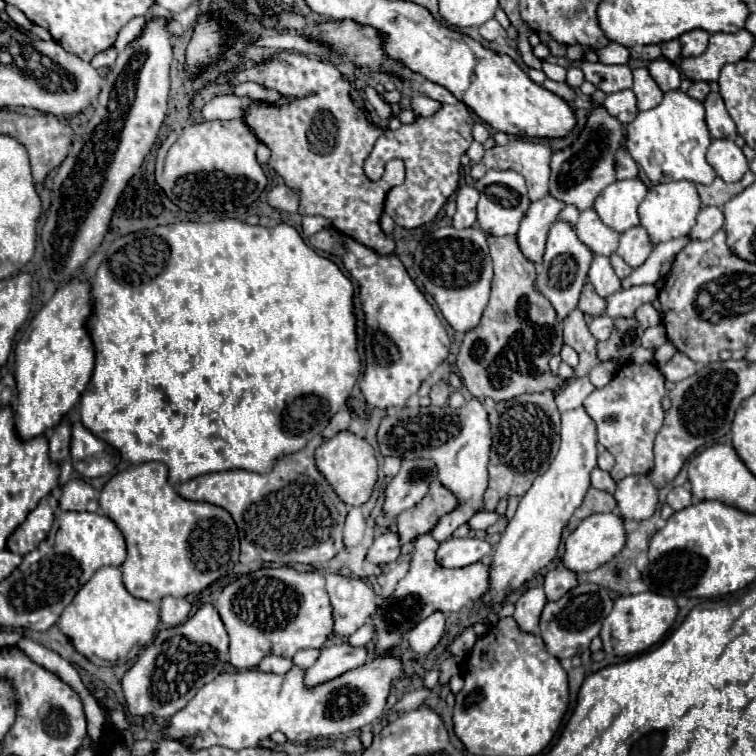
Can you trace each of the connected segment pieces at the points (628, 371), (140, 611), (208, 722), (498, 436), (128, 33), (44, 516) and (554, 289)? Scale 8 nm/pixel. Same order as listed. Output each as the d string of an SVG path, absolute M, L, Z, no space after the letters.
M626 362L618 368L608 386L594 390L584 400L584 408L598 428L598 442L616 458L616 464L610 472L616 482L632 474L648 474L654 468L652 446L664 422L664 396L664 376L654 362L646 362L640 366L634 362Z
M116 566L100 568L88 584L80 588L72 604L60 616L62 632L72 640L76 652L88 660L116 662L126 658L132 646L146 646L154 640L160 622L160 608L154 602L134 598L122 584L122 572Z
M396 654L376 656L374 660L312 688L304 684L304 670L298 666L292 666L284 676L260 670L220 674L204 684L200 692L170 718L166 736L188 742L194 748L220 744L230 750L242 750L270 738L276 730L284 732L290 742L300 744L306 744L312 738L348 734L374 722L382 714L390 688L400 674L402 660Z
M550 390L538 394L522 394L506 402L498 402L490 412L492 424L492 454L490 482L484 494L484 510L496 510L498 502L508 496L522 496L540 472L548 470L552 456L560 446L560 412Z
M150 10L146 16L140 16L140 18L132 18L120 32L118 32L118 38L116 38L116 42L114 42L114 50L116 52L122 52L124 48L126 48L126 44L128 42L132 42L138 34L140 34L140 28L150 20L154 16L154 12Z
M53 495L42 499L42 502L28 514L28 518L12 532L8 538L8 550L16 554L28 554L32 552L42 540L46 540L52 520L54 520L55 504Z
M558 220L552 224L548 232L544 262L542 262L542 274L538 276L538 288L544 292L544 296L550 300L550 304L556 308L558 318L564 318L568 312L572 312L578 306L580 290L588 280L588 270L594 260L592 250L578 238L574 226L570 222Z

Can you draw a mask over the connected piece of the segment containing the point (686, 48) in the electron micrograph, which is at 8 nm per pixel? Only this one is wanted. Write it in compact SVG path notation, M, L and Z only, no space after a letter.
M690 30L686 34L682 34L678 40L682 44L682 54L680 58L690 58L690 56L700 56L706 46L708 46L708 38L710 34L706 30Z

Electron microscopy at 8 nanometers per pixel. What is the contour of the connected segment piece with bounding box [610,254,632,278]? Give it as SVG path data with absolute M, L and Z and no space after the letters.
M612 254L612 256L610 256L610 262L612 262L612 268L616 270L616 274L618 274L620 278L624 278L624 276L628 276L628 274L632 272L632 268L630 268L618 254Z

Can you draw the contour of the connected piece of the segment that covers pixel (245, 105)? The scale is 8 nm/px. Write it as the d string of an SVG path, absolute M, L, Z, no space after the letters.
M216 96L212 98L204 108L202 108L202 116L206 120L234 120L234 118L242 118L246 114L246 110L254 104L254 98L248 96Z

